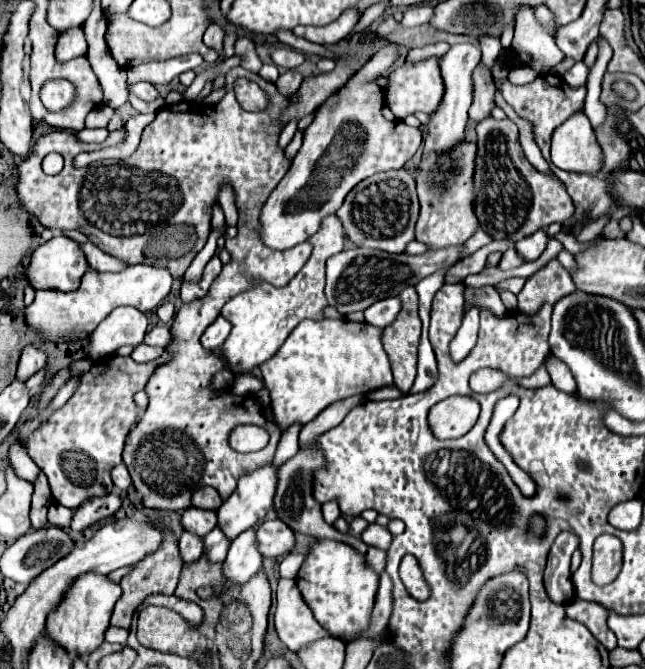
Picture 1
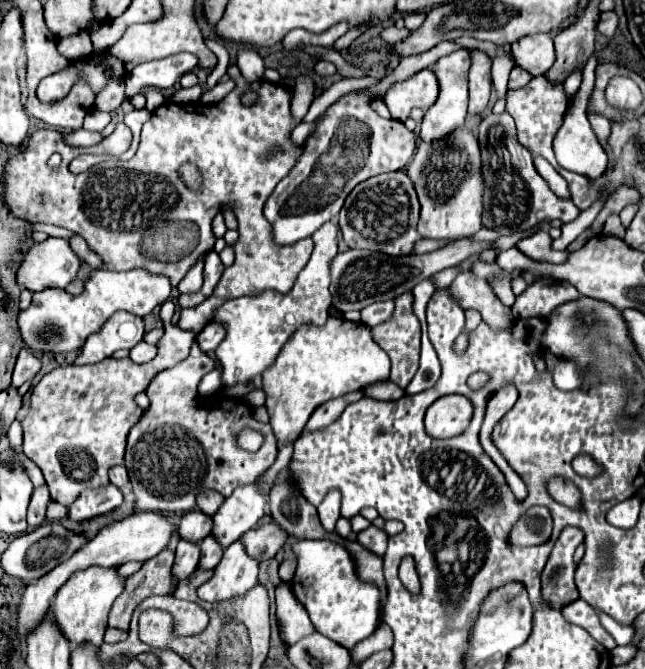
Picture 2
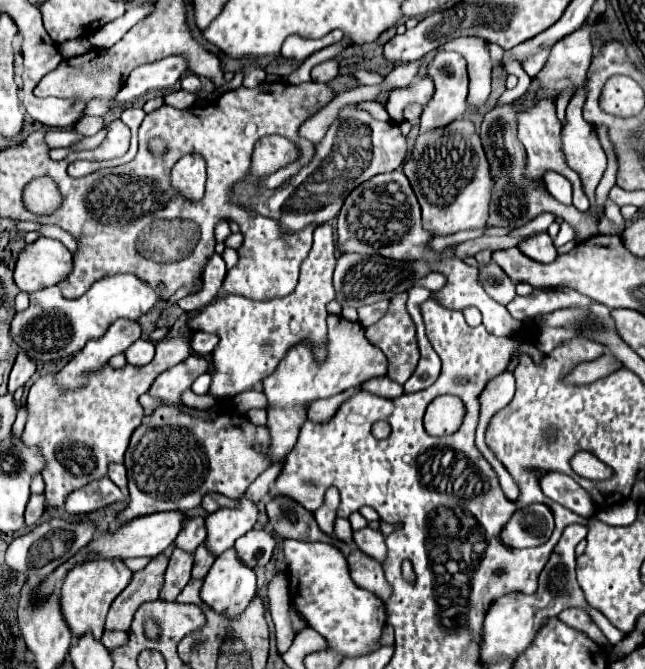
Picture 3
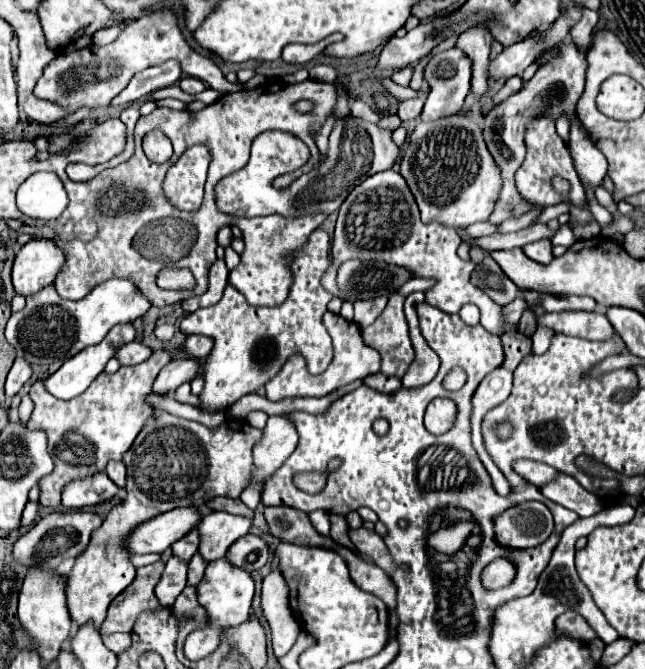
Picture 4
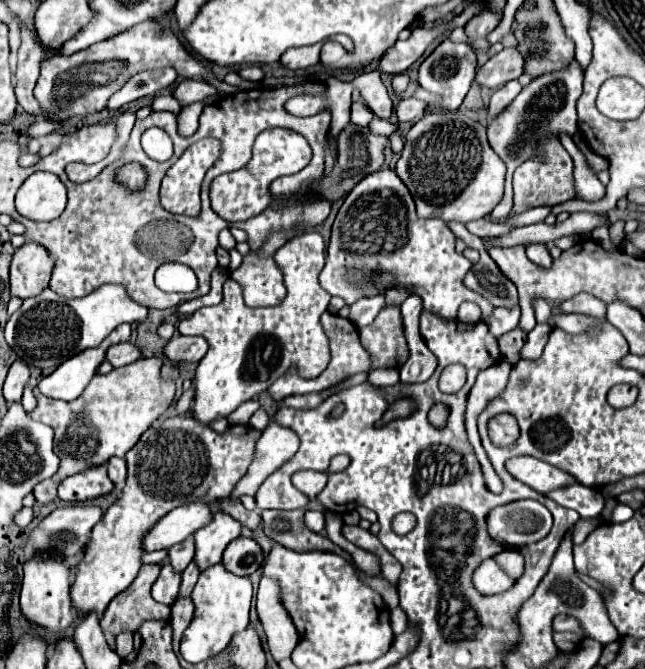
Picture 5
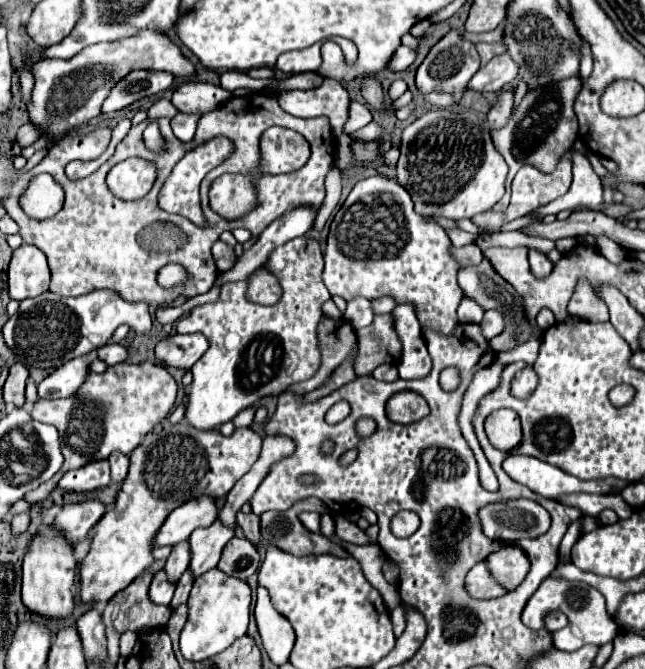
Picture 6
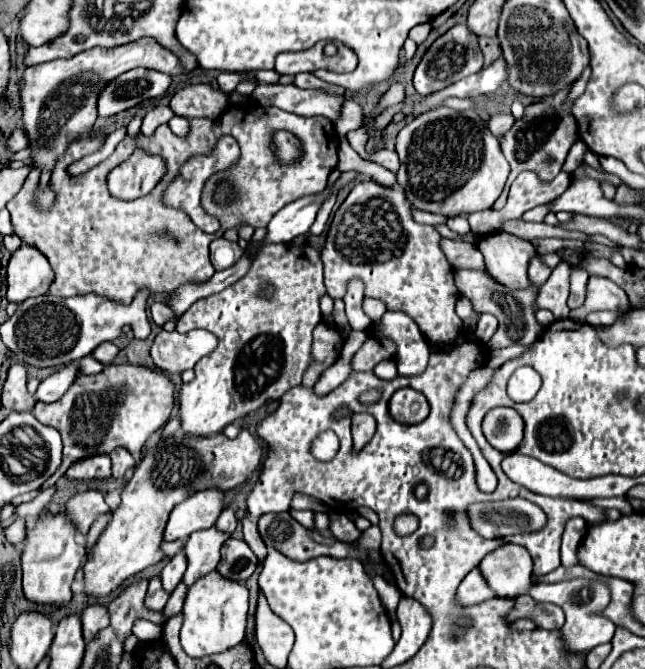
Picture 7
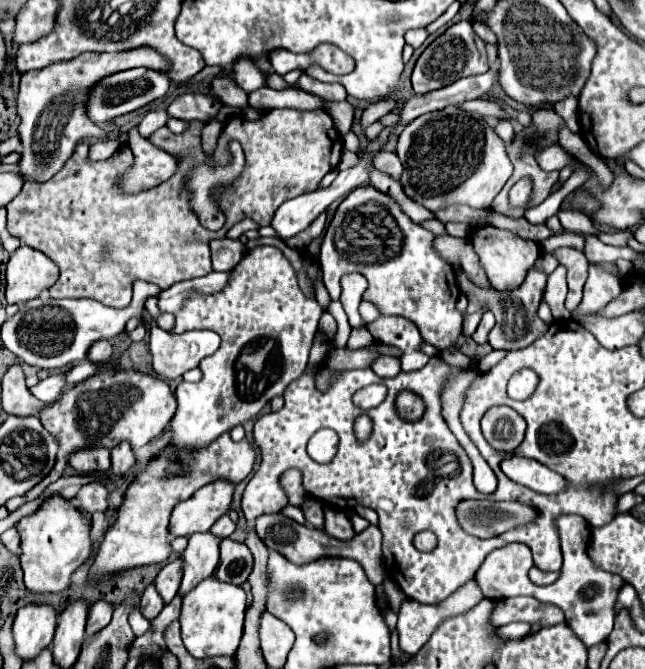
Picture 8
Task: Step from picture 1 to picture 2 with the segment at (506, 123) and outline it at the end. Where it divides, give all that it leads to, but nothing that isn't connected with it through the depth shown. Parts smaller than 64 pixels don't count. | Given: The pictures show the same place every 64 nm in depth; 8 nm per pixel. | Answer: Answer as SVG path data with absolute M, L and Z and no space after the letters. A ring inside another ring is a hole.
M508 112L488 114L480 124L480 150L484 164L484 226L498 230L500 234L524 232L536 226L540 220L556 220L572 222L578 218L580 210L572 200L558 198L546 184L546 180L536 172L532 160L528 158L528 150L516 140L516 126Z

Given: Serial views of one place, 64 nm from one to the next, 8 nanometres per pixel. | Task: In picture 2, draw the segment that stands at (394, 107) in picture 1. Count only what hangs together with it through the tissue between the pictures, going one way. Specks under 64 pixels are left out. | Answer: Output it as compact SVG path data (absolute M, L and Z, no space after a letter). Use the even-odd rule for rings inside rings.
M426 68L416 76L412 76L410 80L394 84L386 92L384 104L388 106L392 118L404 122L412 108L428 110L436 102L436 96L438 96L436 76L430 68Z

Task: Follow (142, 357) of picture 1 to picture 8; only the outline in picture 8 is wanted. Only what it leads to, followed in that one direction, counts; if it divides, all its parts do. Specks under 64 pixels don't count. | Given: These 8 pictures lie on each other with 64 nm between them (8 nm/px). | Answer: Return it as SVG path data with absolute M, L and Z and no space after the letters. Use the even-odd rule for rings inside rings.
M96 340L96 344L92 344L92 348L88 350L88 360L94 364L102 364L108 362L112 356L112 346L108 340Z

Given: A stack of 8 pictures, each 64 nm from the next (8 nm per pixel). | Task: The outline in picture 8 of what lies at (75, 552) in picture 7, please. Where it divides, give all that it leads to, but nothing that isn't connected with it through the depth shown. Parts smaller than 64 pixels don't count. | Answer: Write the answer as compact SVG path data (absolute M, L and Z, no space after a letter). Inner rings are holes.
M60 494L46 498L34 514L20 518L14 528L20 532L20 562L24 584L30 592L64 592L72 572L86 562L92 552L90 522L78 506L64 500Z

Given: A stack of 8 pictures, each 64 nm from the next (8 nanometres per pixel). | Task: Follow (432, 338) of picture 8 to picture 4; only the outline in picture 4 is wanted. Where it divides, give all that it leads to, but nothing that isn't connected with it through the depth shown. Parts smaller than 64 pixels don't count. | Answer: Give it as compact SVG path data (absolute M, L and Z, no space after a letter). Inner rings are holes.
M384 170L384 172L378 172L376 176L368 176L362 184L358 184L340 206L336 230L334 230L334 242L330 250L332 264L322 276L322 286L334 296L342 298L344 294L338 290L338 284L336 284L336 274L342 262L352 258L386 262L386 264L406 268L412 274L412 278L436 280L436 284L424 294L426 294L426 302L436 306L438 310L456 314L464 304L472 302L480 308L482 326L490 330L492 334L502 336L504 332L516 330L516 326L504 330L502 328L504 322L500 316L502 308L496 302L492 302L480 288L470 284L470 274L476 264L466 262L456 254L456 248L460 246L460 242L462 240L454 228L446 228L436 222L430 222L428 226L424 226L406 180L396 170Z

